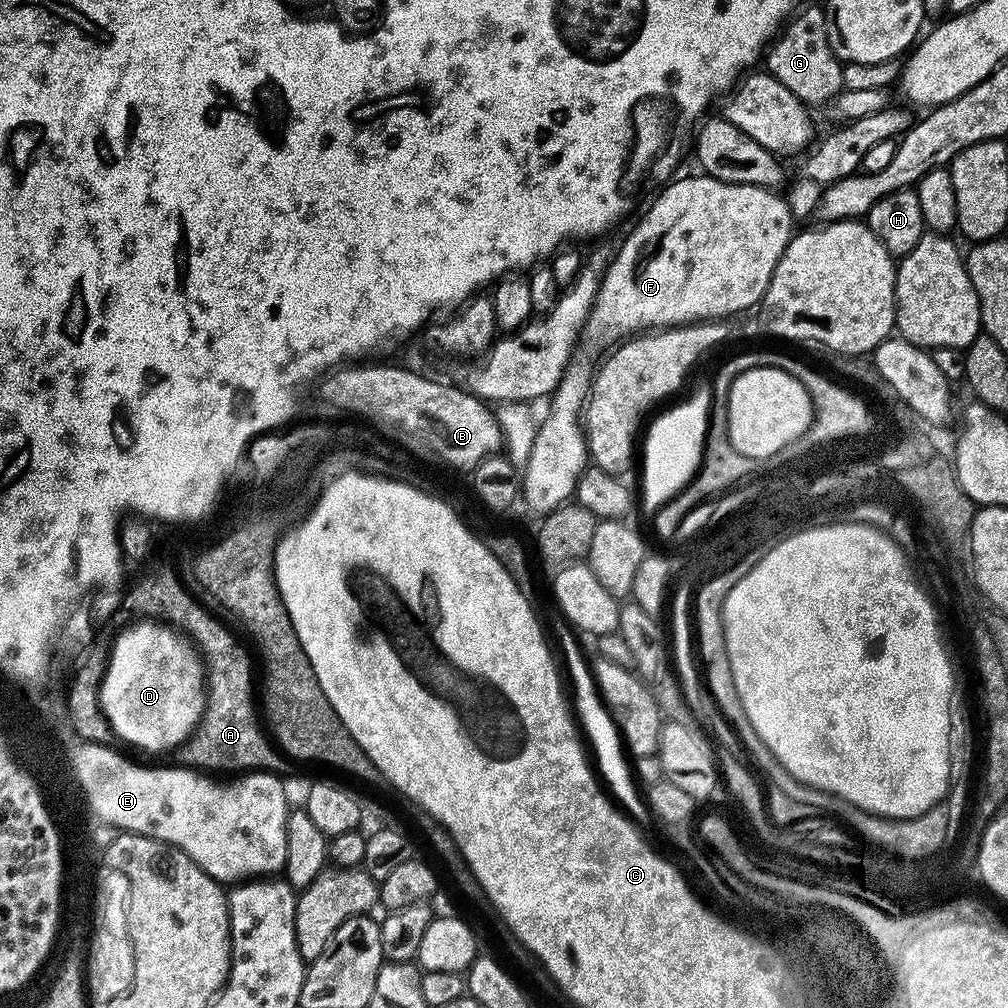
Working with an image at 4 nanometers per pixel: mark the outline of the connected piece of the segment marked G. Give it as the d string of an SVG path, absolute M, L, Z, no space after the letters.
M806 8L781 31L778 39L771 45L766 56L766 68L771 76L778 78L778 82L782 82L782 86L786 86L786 90L790 90L790 94L798 97L803 104L831 105L845 91L846 68L836 59L832 49L825 9Z

